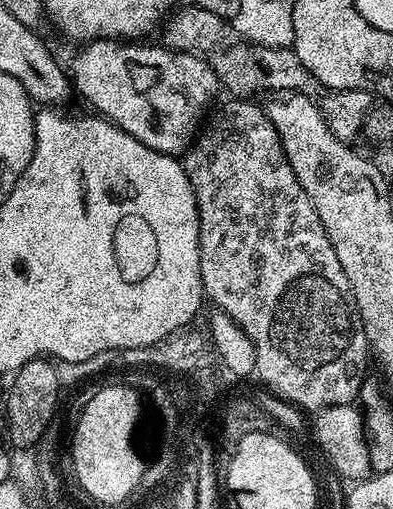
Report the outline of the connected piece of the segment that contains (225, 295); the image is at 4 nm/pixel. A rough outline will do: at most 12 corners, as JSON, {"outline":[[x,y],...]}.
{"outline":[[253,100],[183,155],[201,289],[302,411],[361,396],[347,272]]}

